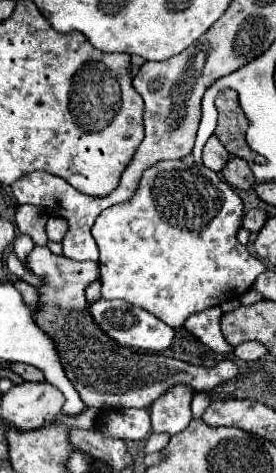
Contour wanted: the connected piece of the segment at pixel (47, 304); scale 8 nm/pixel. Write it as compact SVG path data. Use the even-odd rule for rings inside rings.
M35 246L27 258L27 266L43 280L37 288L39 304L33 320L47 336L53 338L65 374L87 408L149 408L165 394L165 390L177 386L177 382L185 382L185 386L195 392L207 392L237 376L237 366L229 362L207 368L161 354L123 348L121 344L117 346L117 342L97 326L85 298L85 288L99 278L99 266L95 262L73 262L65 256L55 256L47 246Z

